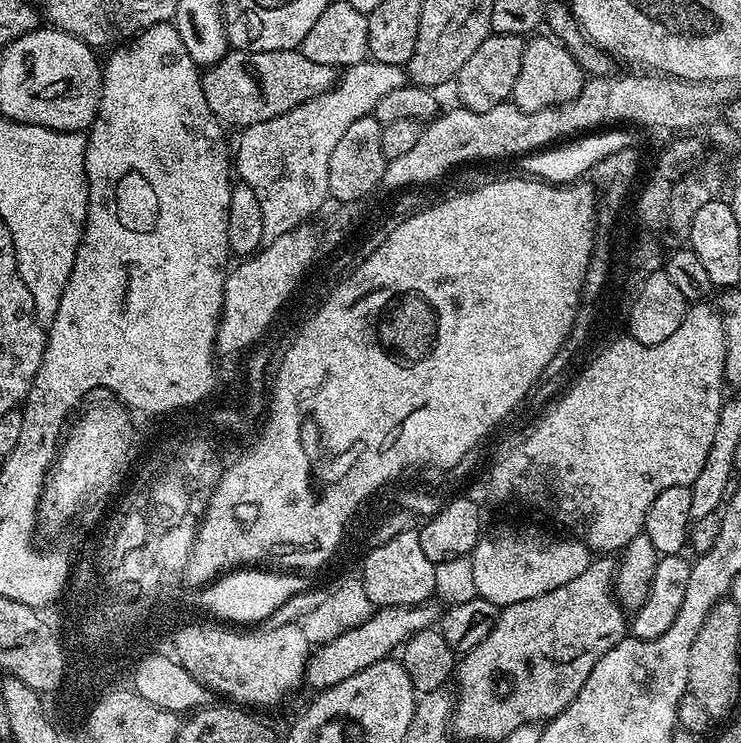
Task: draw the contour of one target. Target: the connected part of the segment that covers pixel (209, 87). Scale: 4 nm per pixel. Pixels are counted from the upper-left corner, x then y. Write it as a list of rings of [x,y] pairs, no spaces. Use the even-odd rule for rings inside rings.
[[[291,48],[269,52],[229,50],[218,63],[203,69],[200,81],[206,106],[210,106],[217,120],[243,130],[294,110],[294,106],[333,88],[337,79],[333,65],[314,62],[302,50]]]

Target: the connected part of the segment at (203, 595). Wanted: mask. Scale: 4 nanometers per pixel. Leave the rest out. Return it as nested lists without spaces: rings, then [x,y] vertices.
[[[243,568],[217,577],[207,585],[203,585],[197,593],[197,613],[208,614],[211,619],[221,620],[234,626],[250,626],[267,621],[275,610],[286,600],[302,593],[308,588],[308,582],[294,572],[267,570],[264,568]]]

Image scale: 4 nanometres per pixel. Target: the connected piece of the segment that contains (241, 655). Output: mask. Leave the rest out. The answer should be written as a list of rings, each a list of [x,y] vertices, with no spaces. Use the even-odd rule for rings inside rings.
[[[206,623],[177,627],[171,651],[178,663],[217,697],[225,696],[228,699],[225,701],[236,706],[268,708],[271,704],[282,703],[302,684],[308,667],[310,646],[299,623],[278,626],[276,629],[256,626],[251,630],[233,630],[228,626],[215,628],[215,623]]]

